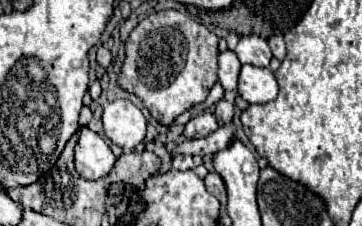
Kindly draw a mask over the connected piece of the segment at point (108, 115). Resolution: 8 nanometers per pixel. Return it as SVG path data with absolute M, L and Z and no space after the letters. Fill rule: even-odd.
M130 100L108 102L102 114L104 134L120 148L132 150L146 136L146 118Z

